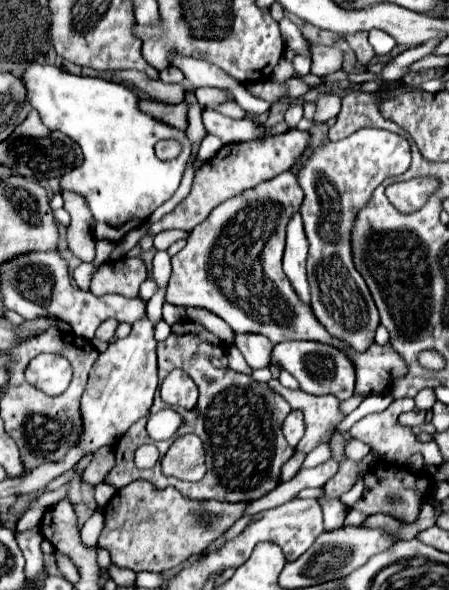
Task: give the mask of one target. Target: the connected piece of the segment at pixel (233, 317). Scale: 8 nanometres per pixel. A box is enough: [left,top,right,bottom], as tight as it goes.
[165,172,407,398]

